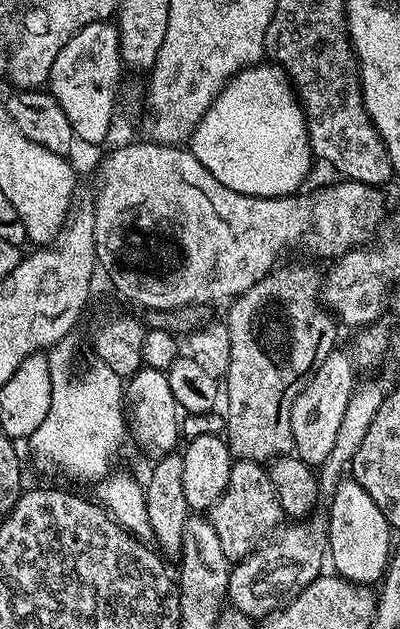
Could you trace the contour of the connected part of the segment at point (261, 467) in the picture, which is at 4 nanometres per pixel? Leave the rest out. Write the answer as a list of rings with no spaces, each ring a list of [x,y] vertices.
[[[232,461],[229,484],[217,504],[211,506],[209,517],[221,540],[221,548],[225,548],[227,558],[238,560],[252,554],[265,536],[270,535],[280,525],[284,517],[268,467],[262,462]]]

